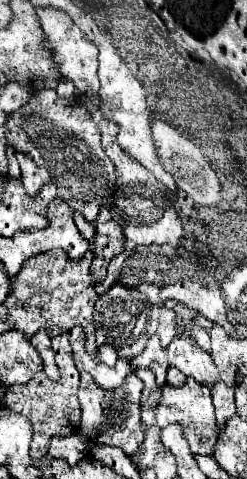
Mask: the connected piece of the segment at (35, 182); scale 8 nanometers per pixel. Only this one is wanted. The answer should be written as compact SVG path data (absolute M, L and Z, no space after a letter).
M16 154L22 168L22 184L28 196L36 196L44 184L50 182L50 172L42 166L36 166L34 160L26 154Z

